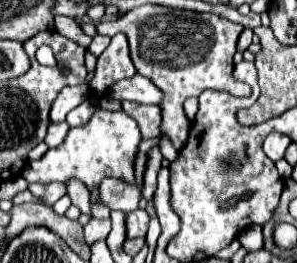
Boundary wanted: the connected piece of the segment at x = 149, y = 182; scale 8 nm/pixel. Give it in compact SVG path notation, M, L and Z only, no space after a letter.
M154 148L150 152L150 158L148 158L148 166L146 166L146 174L144 174L144 190L142 192L156 190L156 176L158 176L158 170L162 168L162 164L158 164L158 160L162 160L162 154L160 154L158 148Z

